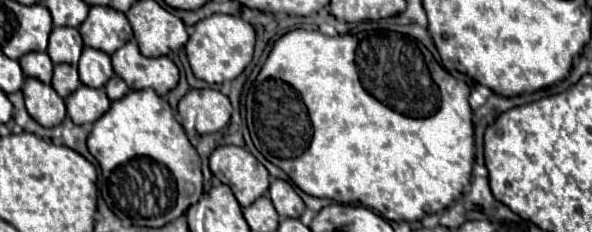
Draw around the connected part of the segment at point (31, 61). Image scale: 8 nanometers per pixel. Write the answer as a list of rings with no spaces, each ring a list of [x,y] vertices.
[[[26,53],[18,59],[24,75],[28,77],[34,77],[34,79],[40,79],[42,83],[50,83],[52,79],[52,69],[54,69],[54,63],[50,61],[50,57],[46,53]]]

